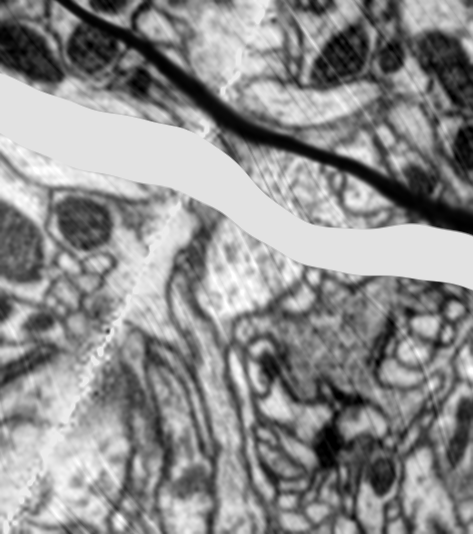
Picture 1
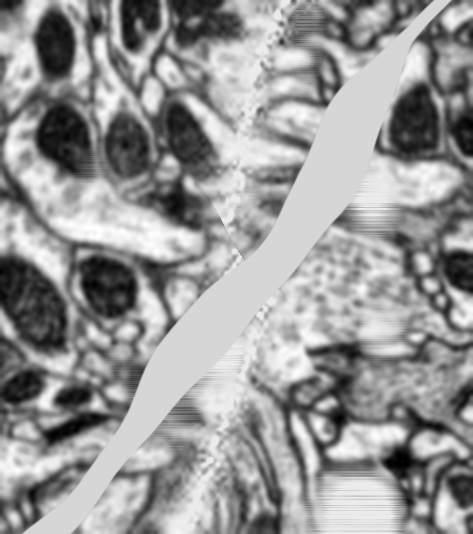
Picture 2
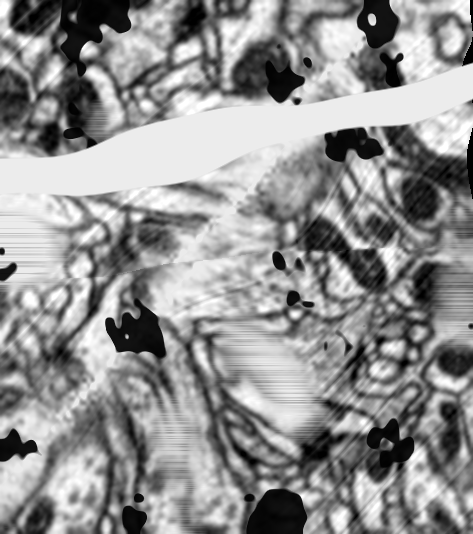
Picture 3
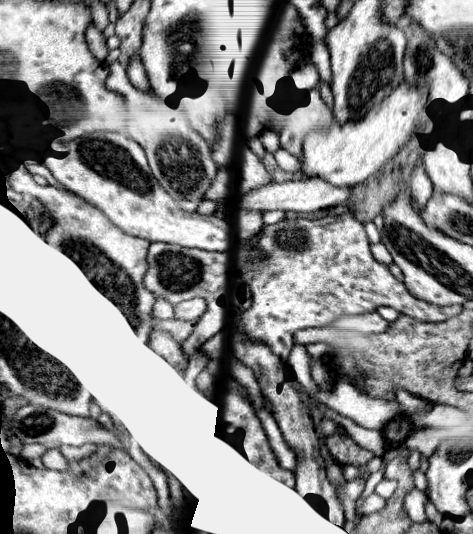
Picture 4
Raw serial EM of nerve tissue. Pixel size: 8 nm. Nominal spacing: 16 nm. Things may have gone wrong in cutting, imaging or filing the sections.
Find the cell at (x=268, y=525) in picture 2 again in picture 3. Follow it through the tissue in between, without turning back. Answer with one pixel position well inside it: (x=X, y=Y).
(x=162, y=489)

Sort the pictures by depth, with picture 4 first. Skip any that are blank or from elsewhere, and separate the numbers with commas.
4, 3, 1, 2

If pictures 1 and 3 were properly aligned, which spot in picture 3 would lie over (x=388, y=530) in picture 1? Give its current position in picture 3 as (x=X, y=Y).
(x=387, y=516)

